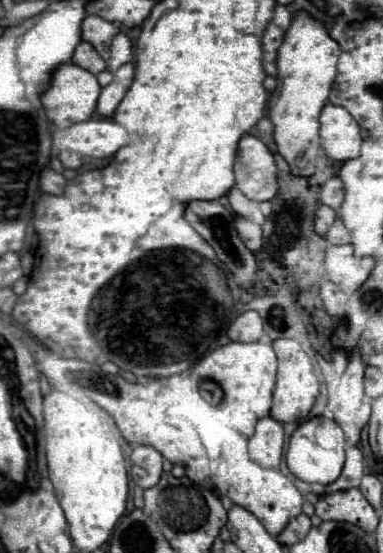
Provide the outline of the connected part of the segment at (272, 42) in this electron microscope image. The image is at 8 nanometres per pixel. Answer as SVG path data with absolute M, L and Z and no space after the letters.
M269 23L263 35L263 69L267 75L277 75L277 51L283 41L285 31L279 29L275 23Z

